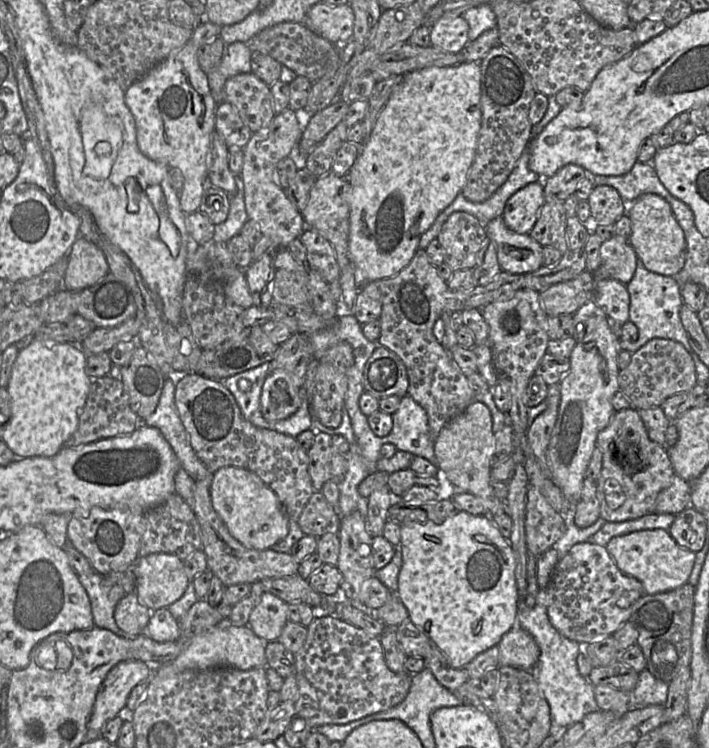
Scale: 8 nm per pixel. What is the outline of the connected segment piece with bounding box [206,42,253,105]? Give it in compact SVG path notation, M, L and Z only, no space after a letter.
M243 42L226 45L220 64L206 73L211 95L218 105L224 101L224 86L226 81L238 74L251 72L252 48Z

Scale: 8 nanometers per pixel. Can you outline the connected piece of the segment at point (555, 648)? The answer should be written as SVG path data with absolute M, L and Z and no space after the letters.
M539 588L532 608L527 607L525 598L521 596L518 600L516 627L528 632L539 647L539 660L530 671L549 704L552 731L564 730L600 709L595 699L594 686L579 673L577 667L577 657L584 646L564 637L553 627L547 614L547 607L546 589Z

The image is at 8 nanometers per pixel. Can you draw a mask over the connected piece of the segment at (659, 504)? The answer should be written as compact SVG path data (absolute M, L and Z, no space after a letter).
M678 475L657 497L654 513L678 515L691 504L691 484Z

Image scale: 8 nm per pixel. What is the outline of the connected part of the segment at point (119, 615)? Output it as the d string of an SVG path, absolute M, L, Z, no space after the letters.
M135 592L126 594L116 605L114 619L117 626L127 636L144 634L151 611L138 598Z

